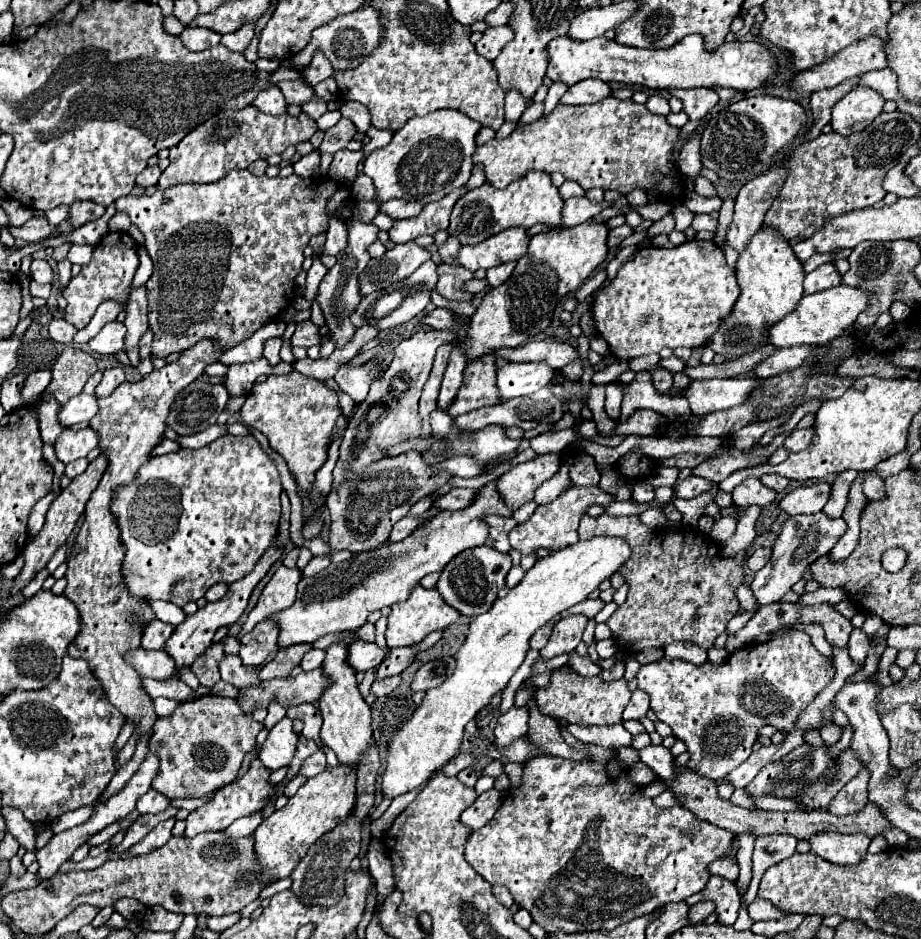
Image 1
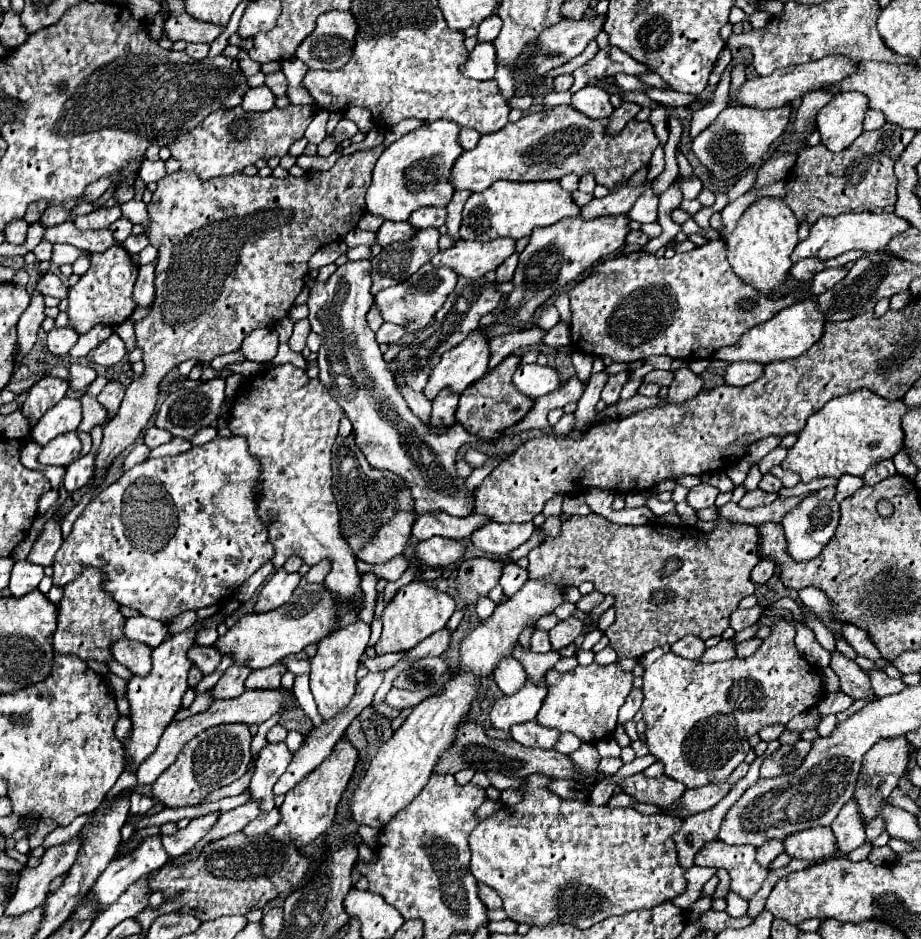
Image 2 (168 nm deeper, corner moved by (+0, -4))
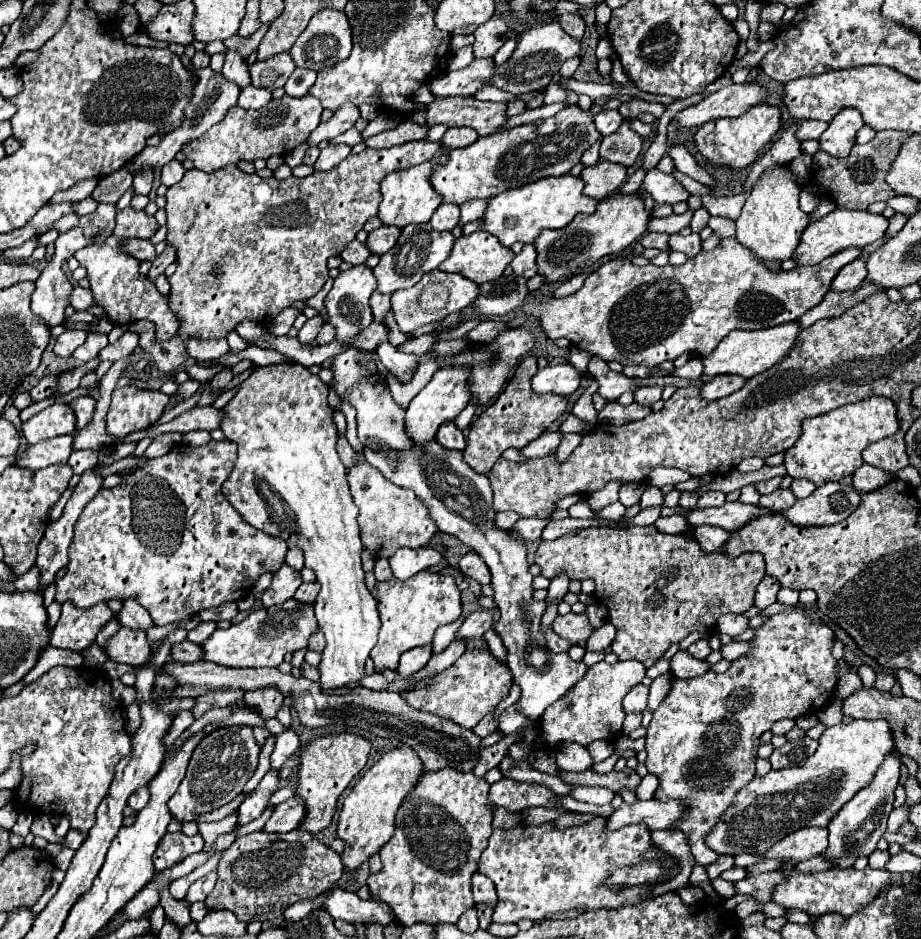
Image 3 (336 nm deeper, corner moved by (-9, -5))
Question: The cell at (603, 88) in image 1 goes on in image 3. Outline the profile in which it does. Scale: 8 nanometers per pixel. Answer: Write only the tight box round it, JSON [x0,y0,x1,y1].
[595,110,621,136]

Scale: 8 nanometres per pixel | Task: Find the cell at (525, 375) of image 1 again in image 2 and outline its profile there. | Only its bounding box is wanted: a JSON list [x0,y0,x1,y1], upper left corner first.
[514,365,560,399]

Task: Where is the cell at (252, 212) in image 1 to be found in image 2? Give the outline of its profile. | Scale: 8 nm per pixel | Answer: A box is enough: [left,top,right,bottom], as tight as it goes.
[58,145,384,513]

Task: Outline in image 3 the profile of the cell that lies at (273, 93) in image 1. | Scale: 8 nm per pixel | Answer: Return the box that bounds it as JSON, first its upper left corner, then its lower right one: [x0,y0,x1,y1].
[239,86,271,110]

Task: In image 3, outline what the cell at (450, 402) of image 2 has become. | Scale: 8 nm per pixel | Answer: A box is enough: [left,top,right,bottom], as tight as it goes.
[435,422,465,450]

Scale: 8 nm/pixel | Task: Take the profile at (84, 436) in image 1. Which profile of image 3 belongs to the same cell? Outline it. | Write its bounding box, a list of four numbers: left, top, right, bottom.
[17,434,75,470]

